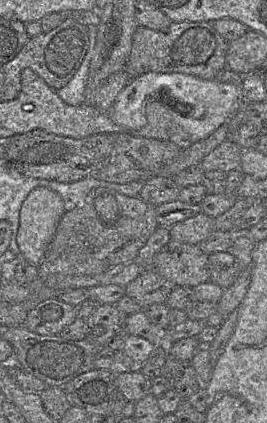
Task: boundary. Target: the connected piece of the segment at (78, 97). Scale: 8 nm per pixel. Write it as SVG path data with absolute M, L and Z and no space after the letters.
M87 25L89 32L89 47L85 58L73 78L57 91L58 96L69 106L84 104L84 92L89 74L89 65L94 54L97 26Z

